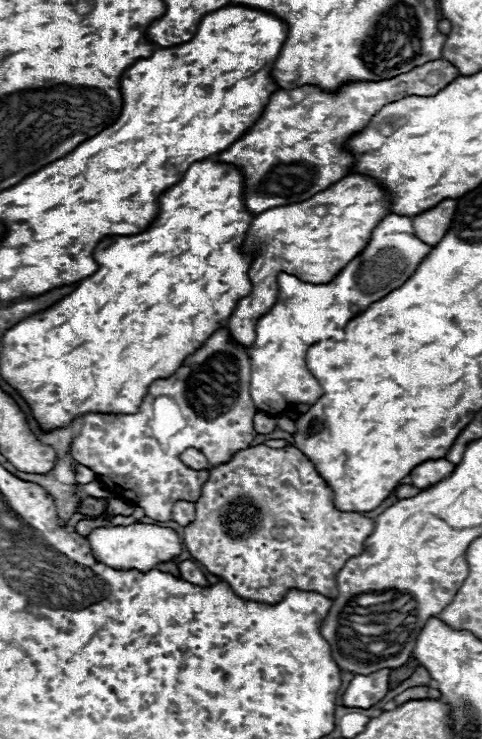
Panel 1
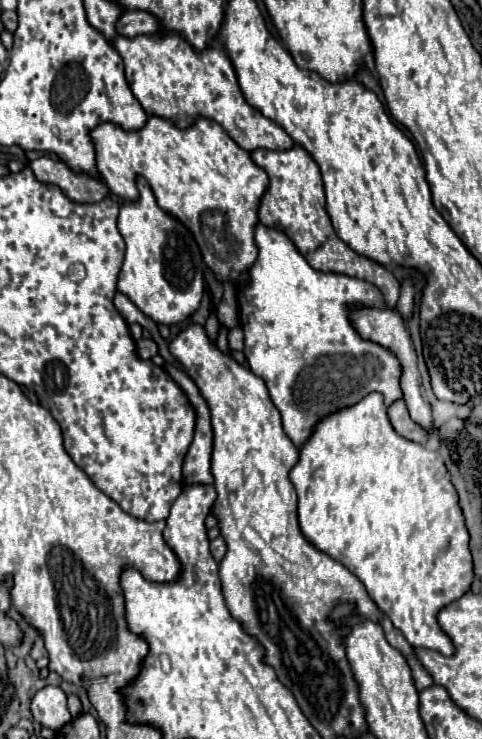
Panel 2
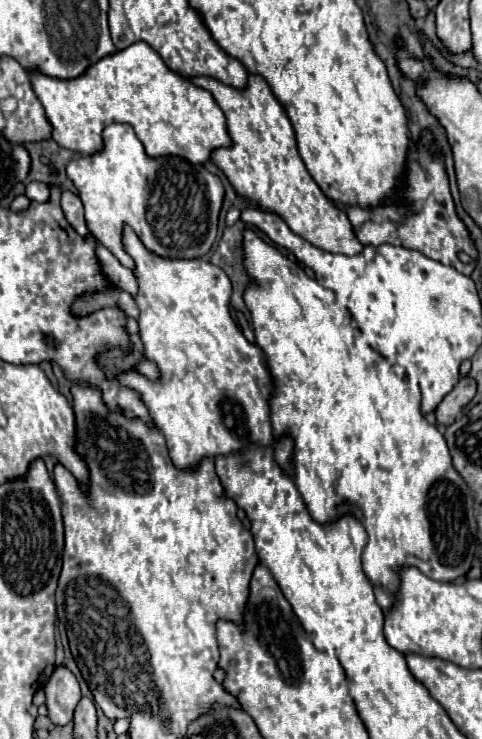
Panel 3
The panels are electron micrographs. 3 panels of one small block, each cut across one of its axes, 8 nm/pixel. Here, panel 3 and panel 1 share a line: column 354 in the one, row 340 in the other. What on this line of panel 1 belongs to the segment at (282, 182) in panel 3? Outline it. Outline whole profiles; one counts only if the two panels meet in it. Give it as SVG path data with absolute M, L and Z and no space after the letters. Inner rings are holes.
M350 174L350 176L344 176L342 180L338 180L336 184L332 184L330 188L326 188L324 192L318 192L304 202L276 206L276 208L270 208L270 210L258 214L254 218L254 222L250 224L250 230L248 230L248 236L244 242L244 250L256 248L256 258L248 272L248 276L252 280L252 290L246 298L242 298L236 304L236 310L232 312L232 316L228 320L226 328L232 328L232 336L236 336L236 340L240 340L240 344L244 344L246 348L250 348L254 344L256 322L274 306L274 302L278 298L278 274L280 272L294 274L302 282L310 282L310 284L332 282L338 276L338 272L368 246L374 228L388 214L392 214L390 206L392 206L390 194L374 178L364 176L364 174Z

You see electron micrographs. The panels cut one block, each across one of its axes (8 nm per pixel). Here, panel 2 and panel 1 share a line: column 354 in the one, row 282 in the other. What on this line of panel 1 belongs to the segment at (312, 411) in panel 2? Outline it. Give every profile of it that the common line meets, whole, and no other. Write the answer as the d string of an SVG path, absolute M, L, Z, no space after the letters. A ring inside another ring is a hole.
M390 214L372 232L366 250L348 262L330 284L308 284L282 272L278 276L278 300L272 310L258 320L256 342L248 348L252 360L250 396L256 408L278 416L290 404L312 406L322 396L322 386L306 366L308 348L330 338L334 330L342 330L372 302L402 286L430 250L432 246L414 236L408 216Z

